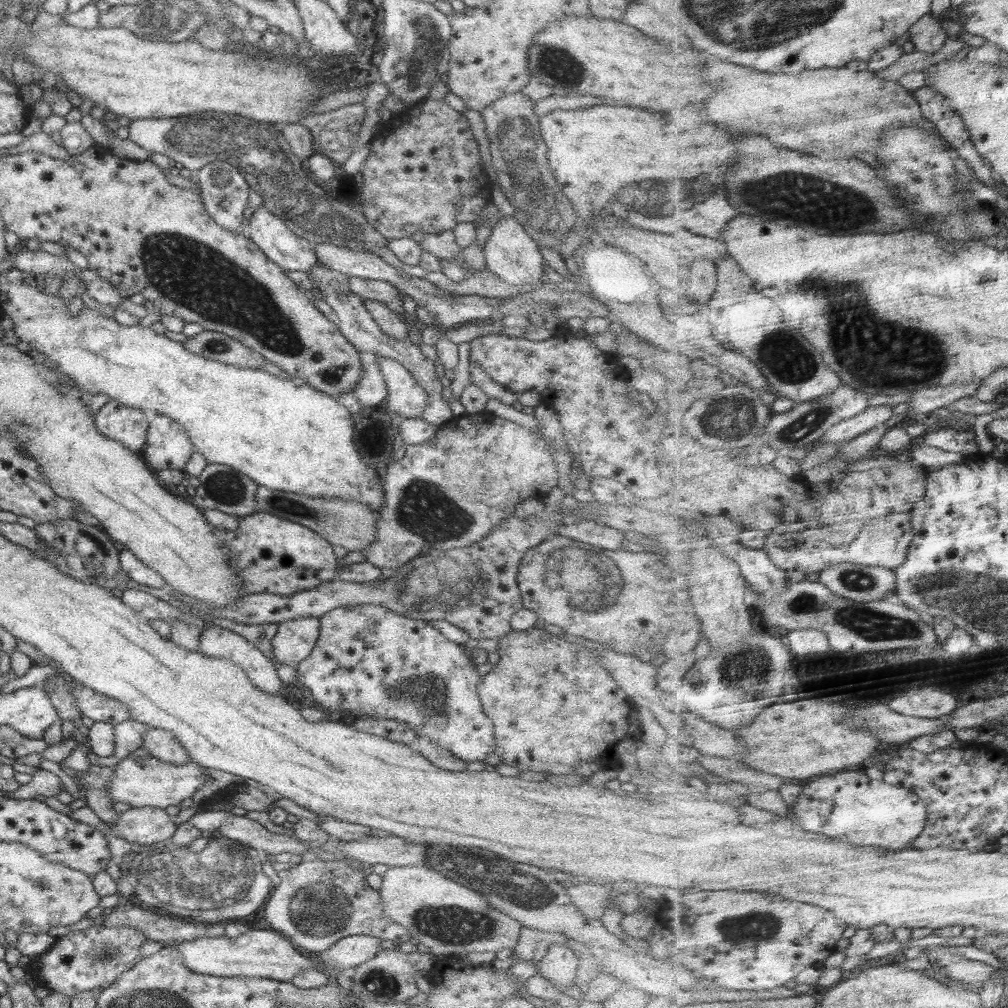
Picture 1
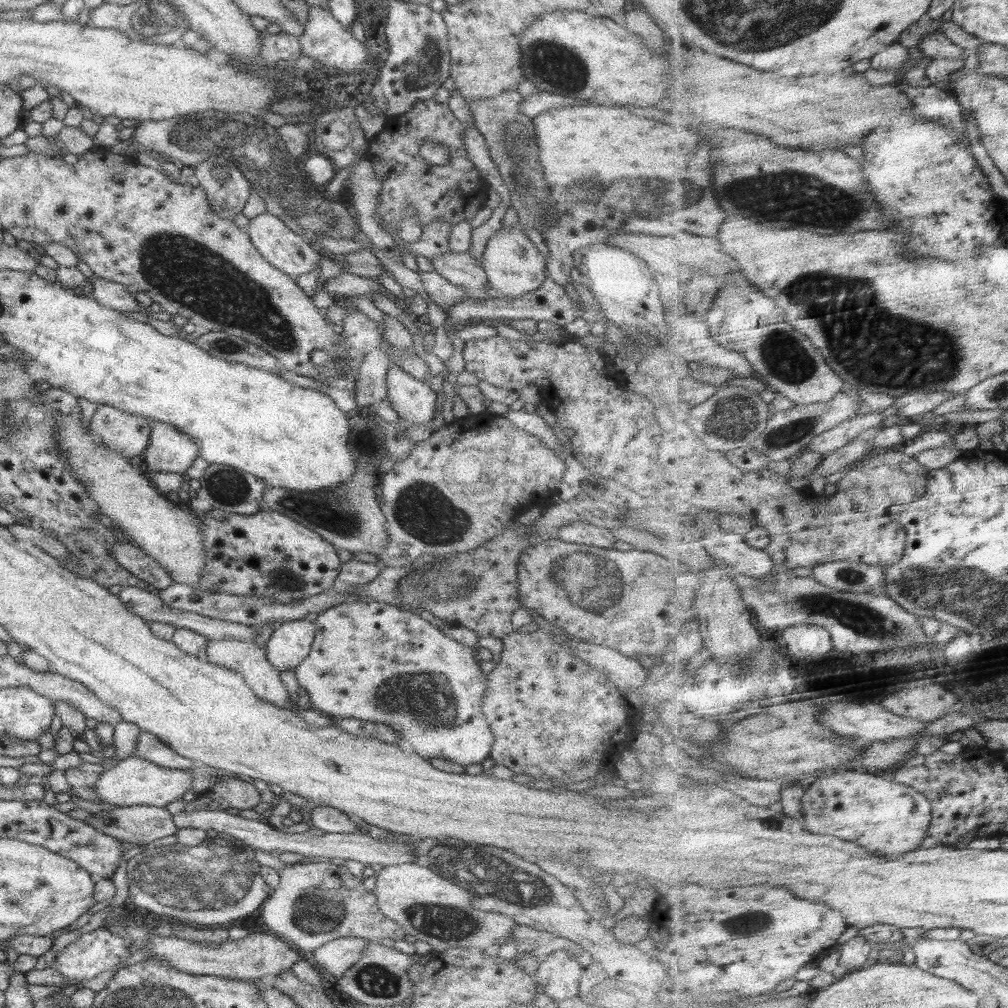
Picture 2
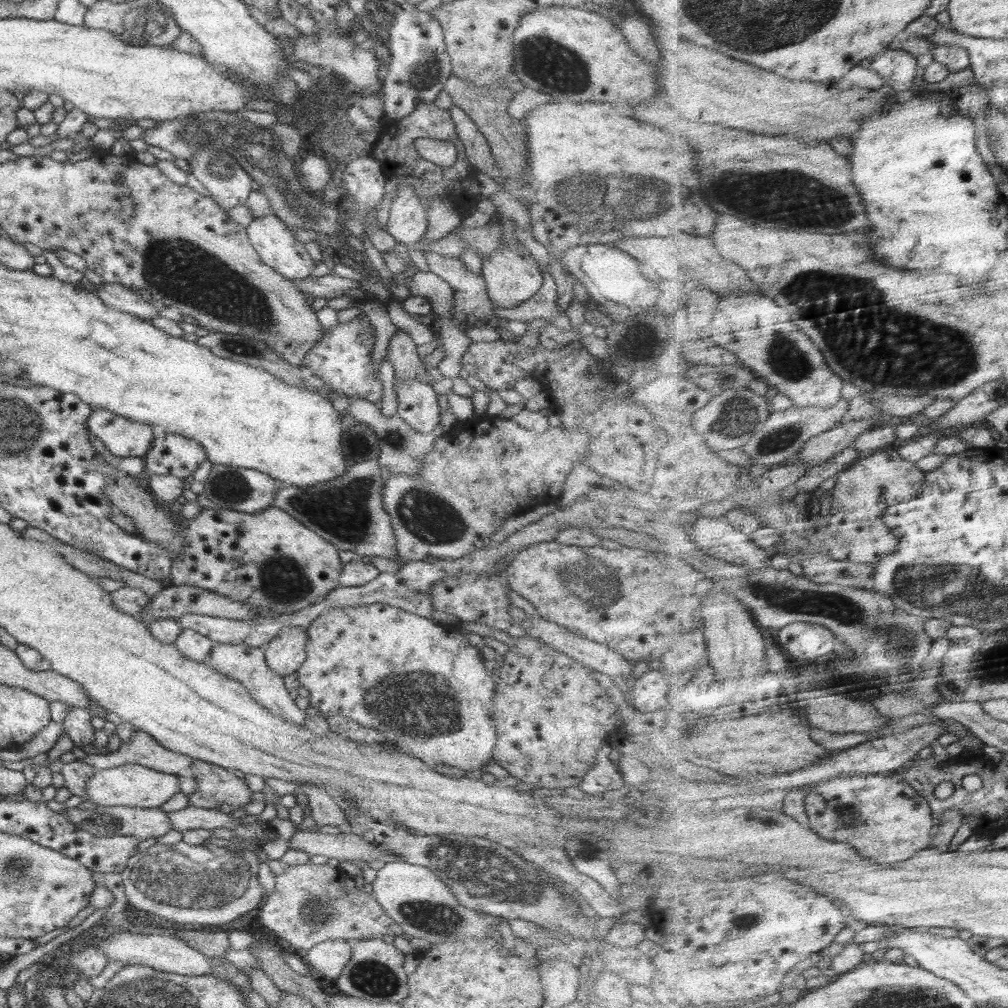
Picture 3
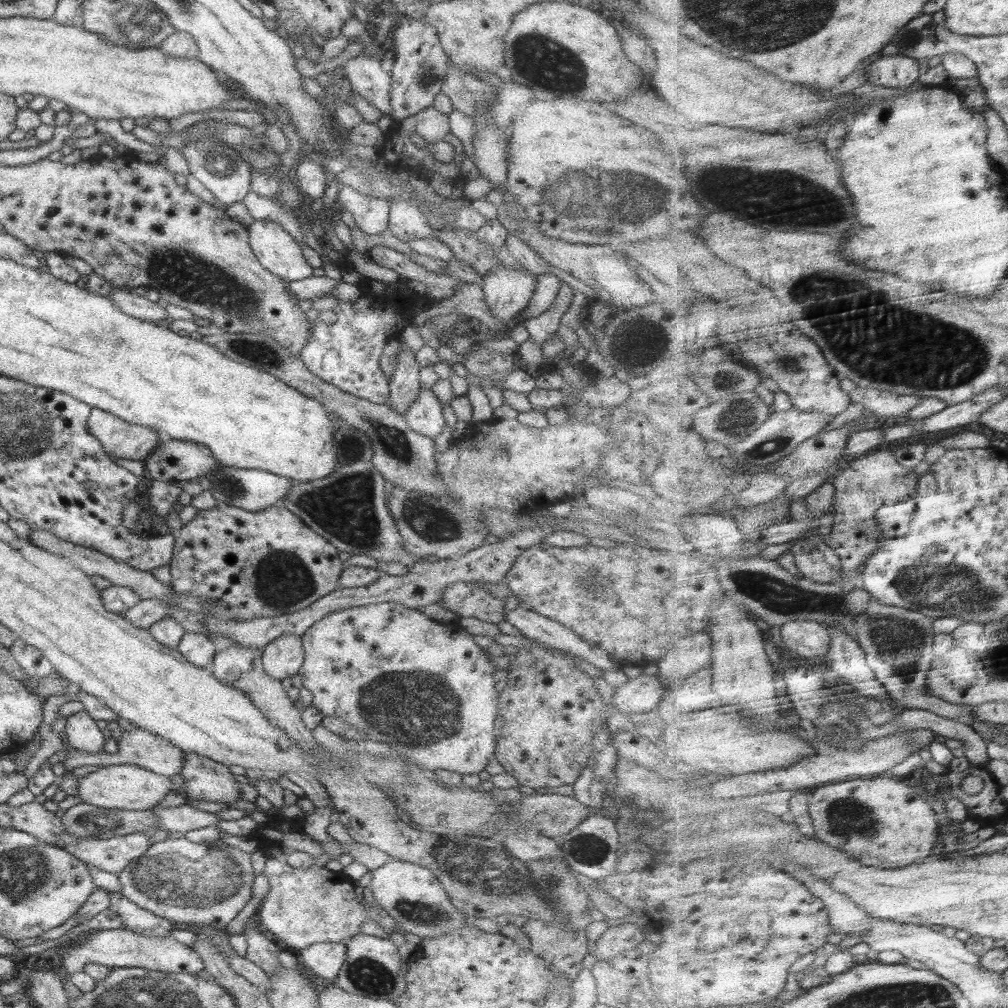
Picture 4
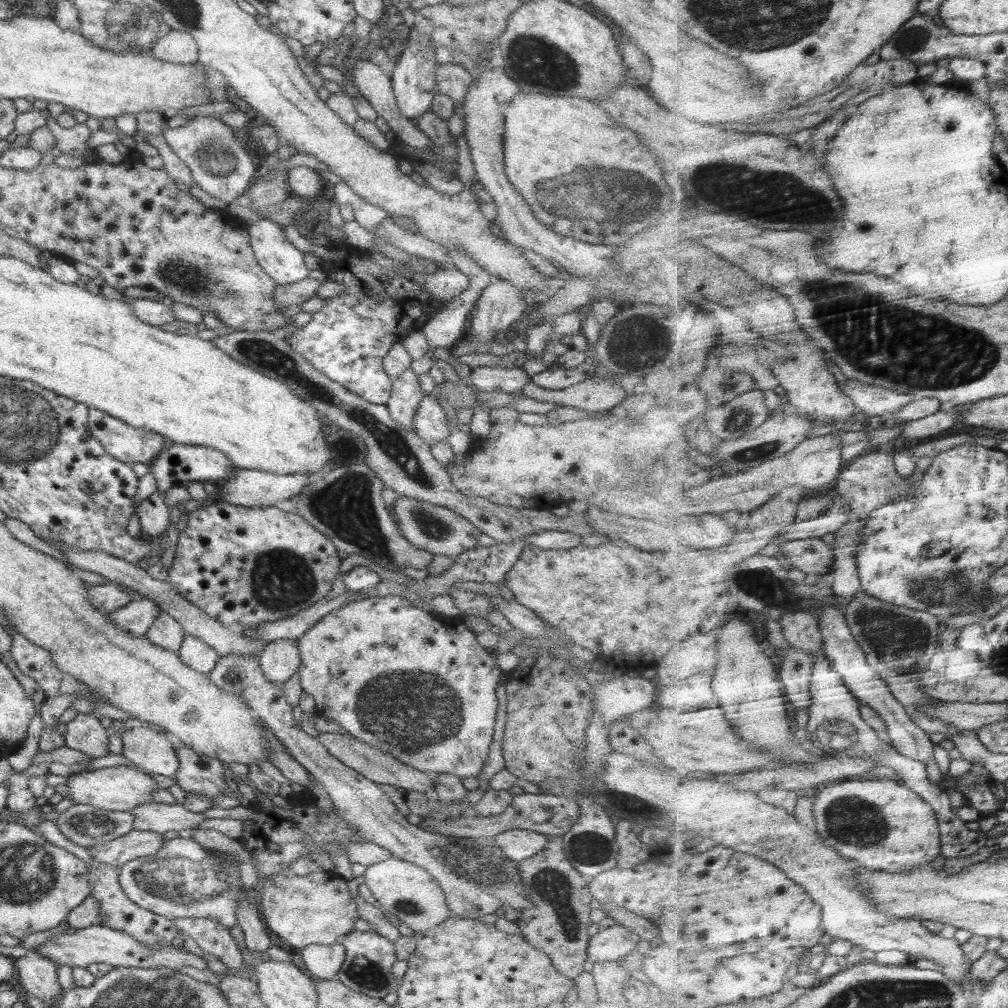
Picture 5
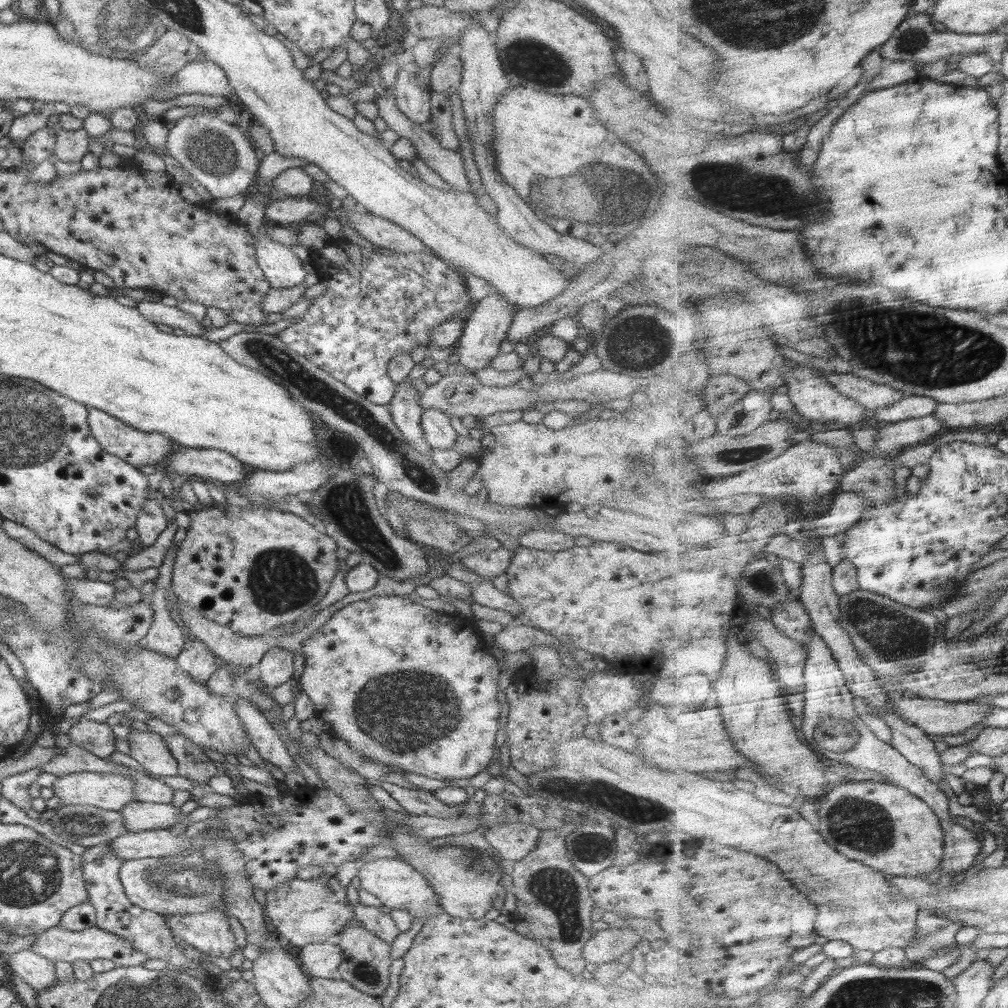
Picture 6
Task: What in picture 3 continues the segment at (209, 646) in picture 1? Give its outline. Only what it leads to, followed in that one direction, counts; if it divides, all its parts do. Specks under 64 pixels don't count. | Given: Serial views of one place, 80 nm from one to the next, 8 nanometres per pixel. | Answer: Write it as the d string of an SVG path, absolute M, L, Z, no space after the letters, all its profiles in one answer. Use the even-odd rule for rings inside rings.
M217 643L210 651L208 664L212 668L215 668L220 674L237 680L254 697L254 700L258 702L259 705L262 705L276 716L283 718L282 722L290 722L292 726L298 727L304 727L304 724L306 724L305 710L301 710L296 706L294 699L289 695L288 690L286 690L284 686L282 677L268 668L265 661L264 649L262 647L251 647L244 643Z

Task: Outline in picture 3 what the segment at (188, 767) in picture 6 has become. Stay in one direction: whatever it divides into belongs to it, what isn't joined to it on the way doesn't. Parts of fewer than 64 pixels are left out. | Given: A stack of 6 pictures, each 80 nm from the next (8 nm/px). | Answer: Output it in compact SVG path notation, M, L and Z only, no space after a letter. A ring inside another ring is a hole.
M195 760L192 778L196 781L196 790L187 795L189 806L218 809L221 805L232 805L241 808L253 802L246 781L219 765Z

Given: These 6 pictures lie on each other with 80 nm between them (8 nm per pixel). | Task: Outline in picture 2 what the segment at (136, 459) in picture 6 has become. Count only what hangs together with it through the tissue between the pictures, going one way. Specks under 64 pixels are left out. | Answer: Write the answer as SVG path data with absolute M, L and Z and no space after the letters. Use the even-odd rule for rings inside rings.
M107 404L97 405L90 428L99 440L125 457L142 457L151 433L148 418Z

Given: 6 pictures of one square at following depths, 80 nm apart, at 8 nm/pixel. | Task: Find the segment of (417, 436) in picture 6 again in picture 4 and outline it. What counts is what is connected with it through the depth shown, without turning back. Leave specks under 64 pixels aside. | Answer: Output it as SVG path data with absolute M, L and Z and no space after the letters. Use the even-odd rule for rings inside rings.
M404 342L401 344L401 353L397 358L394 373L389 380L389 406L394 406L399 415L406 412L418 392L422 390L419 382L419 369L415 354Z

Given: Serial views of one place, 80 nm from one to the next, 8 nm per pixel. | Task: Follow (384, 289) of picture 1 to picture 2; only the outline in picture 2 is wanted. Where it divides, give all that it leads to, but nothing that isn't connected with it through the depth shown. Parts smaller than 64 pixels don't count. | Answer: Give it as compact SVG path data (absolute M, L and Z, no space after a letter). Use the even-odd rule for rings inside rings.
M343 273L336 278L330 278L323 282L323 290L330 296L356 297L366 296L371 297L374 293L380 293L382 284L378 279L370 279L367 277L356 276L351 273Z

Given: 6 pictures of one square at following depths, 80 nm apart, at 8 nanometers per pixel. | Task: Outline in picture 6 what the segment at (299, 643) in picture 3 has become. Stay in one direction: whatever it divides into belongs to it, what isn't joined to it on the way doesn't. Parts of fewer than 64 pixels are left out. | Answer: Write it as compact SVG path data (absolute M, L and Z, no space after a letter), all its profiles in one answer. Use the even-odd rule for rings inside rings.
M274 647L263 654L257 664L260 669L259 679L263 684L273 689L288 682L294 674L294 654L282 647Z

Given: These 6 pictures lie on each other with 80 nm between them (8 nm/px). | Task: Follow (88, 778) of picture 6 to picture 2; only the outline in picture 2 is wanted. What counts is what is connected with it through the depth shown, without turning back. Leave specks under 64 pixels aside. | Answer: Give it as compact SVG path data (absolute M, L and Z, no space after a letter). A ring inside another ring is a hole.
M128 758L118 761L116 766L108 768L94 787L94 794L98 794L100 803L108 803L118 807L133 805L166 807L168 804L180 800L190 789L195 789L192 778L184 770L168 770L154 766L144 758Z

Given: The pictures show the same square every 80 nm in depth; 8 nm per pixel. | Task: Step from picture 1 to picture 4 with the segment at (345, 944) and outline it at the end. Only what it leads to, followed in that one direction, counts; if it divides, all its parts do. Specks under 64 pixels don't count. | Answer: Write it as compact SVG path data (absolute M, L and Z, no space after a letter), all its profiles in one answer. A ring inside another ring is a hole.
M321 942L300 949L297 956L300 962L304 962L306 969L312 970L316 976L334 982L344 964L346 949L344 943Z

